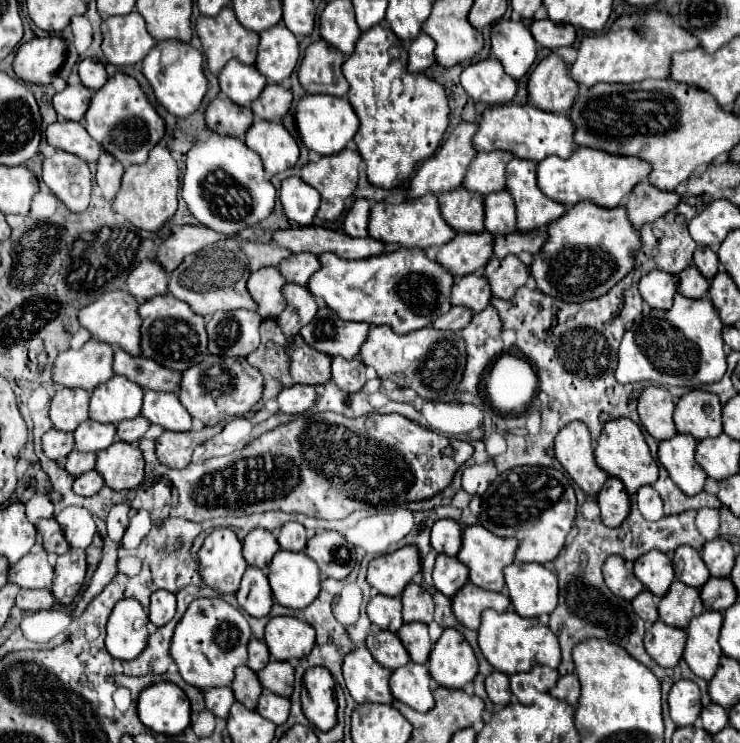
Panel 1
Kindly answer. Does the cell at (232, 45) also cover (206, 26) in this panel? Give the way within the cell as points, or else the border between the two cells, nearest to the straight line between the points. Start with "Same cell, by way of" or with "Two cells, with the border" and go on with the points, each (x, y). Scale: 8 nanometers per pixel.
Same cell, by way of (220, 32)

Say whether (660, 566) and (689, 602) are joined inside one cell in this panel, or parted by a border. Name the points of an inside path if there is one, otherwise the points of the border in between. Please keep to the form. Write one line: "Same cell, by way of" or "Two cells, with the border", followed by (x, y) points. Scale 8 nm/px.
Two cells, with the border (658, 599), (664, 597), (669, 592), (671, 585), (676, 580)

